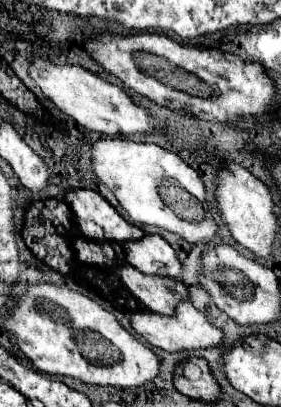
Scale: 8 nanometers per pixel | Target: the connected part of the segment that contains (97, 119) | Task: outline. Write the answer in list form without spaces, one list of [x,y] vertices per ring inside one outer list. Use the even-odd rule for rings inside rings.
[[[31,57],[29,75],[35,85],[43,91],[43,95],[67,117],[77,121],[89,131],[97,131],[109,137],[127,137],[133,133],[151,133],[155,131],[155,123],[149,113],[135,105],[131,97],[117,85],[107,83],[105,79],[93,75],[81,65],[59,65],[45,57]]]

